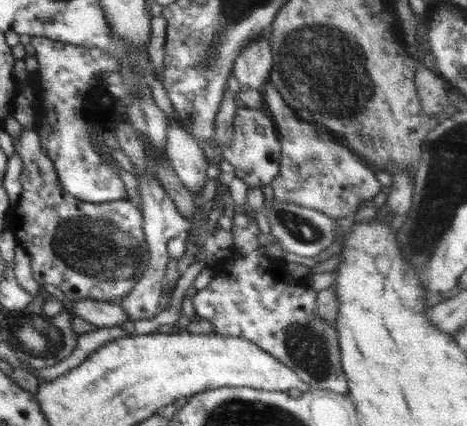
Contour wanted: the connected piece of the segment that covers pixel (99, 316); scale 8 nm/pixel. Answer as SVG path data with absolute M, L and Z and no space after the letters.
M90 298L72 301L76 316L98 327L121 326L132 321L124 312L122 305L116 302L93 300Z

